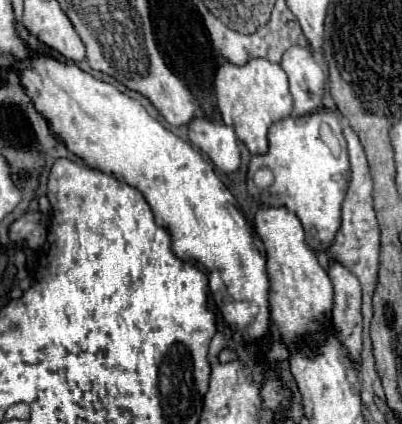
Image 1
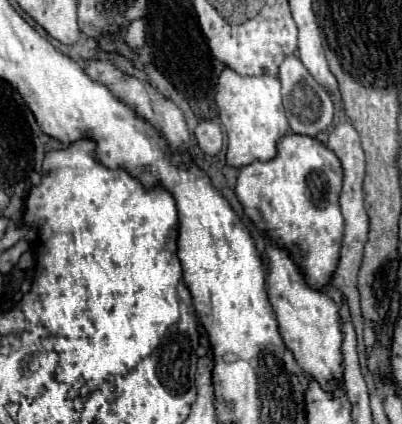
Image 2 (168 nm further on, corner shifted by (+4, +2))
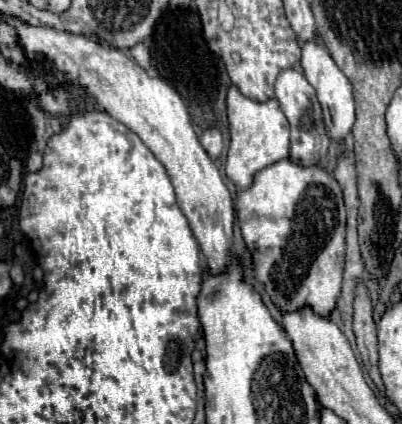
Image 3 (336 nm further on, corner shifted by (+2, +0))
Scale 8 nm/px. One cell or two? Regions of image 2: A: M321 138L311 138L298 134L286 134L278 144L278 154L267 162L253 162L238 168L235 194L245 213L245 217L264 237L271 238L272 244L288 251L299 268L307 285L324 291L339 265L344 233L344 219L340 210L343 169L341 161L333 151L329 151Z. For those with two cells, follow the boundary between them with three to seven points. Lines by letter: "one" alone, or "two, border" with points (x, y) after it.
A: one

